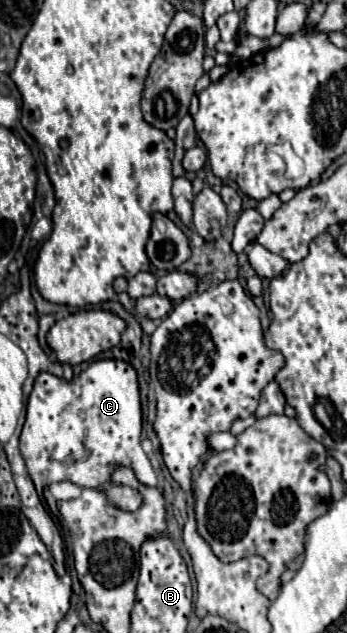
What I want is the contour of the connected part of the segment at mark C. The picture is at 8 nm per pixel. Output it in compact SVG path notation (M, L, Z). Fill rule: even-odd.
M97 359L89 363L89 367L83 369L71 381L59 379L45 371L37 375L37 379L33 381L33 391L27 399L27 419L19 437L19 449L25 459L29 477L39 493L43 491L45 485L67 481L61 479L59 469L117 469L121 465L131 467L143 485L155 487L157 475L149 463L149 457L141 449L141 425L143 417L141 417L137 371L133 369L131 363L121 359Z

